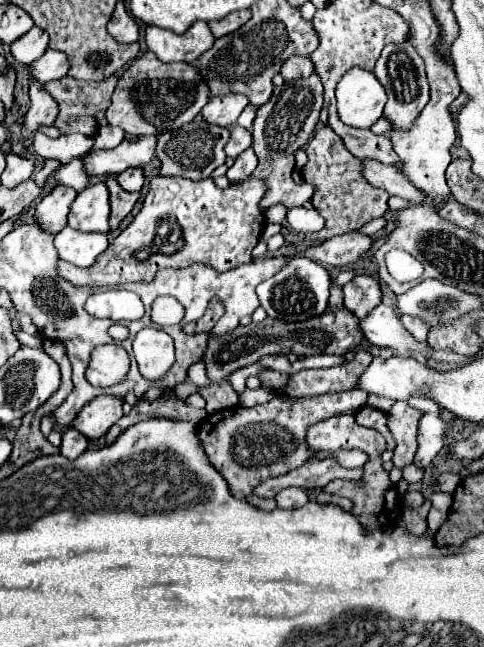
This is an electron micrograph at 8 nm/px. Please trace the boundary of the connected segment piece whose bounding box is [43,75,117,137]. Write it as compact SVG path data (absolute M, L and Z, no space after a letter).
M111 75L109 79L103 79L103 81L97 81L97 83L91 83L91 81L81 81L81 79L73 79L73 77L63 77L59 81L51 81L47 85L43 85L55 99L56 103L59 103L59 115L55 119L55 127L59 131L63 131L63 135L69 135L69 133L83 133L83 135L95 135L98 131L97 121L95 121L95 113L97 111L105 111L111 103L111 93L115 89L115 83L117 83L117 75Z

